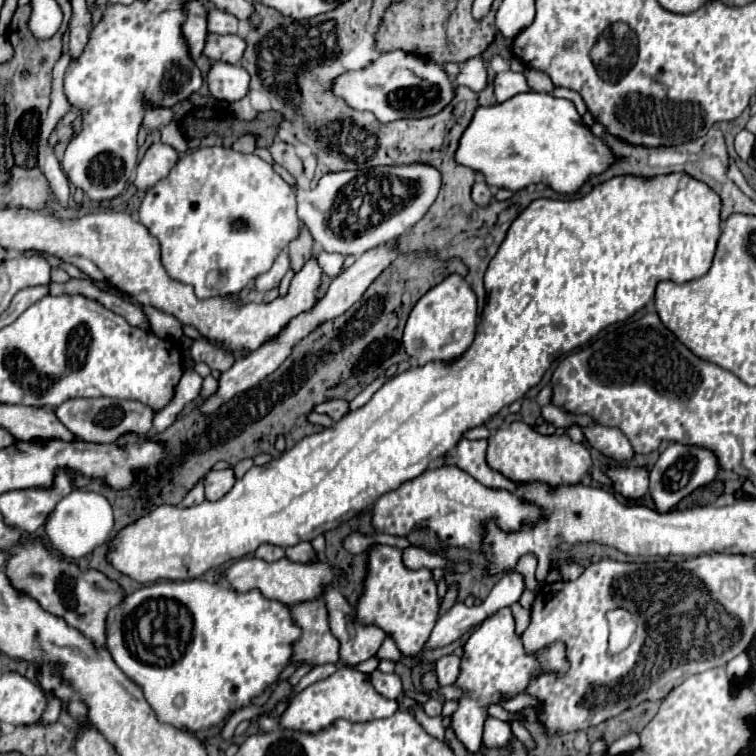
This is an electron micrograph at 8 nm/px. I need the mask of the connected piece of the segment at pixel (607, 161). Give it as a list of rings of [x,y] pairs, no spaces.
[[[541,92],[517,94],[503,104],[477,108],[469,128],[459,140],[459,150],[455,158],[459,164],[483,172],[489,186],[517,192],[529,184],[543,182],[545,186],[551,186],[559,194],[575,194],[591,176],[609,170],[615,162],[621,160],[611,152],[611,148],[601,138],[593,136],[591,130],[583,126],[583,120],[571,100],[561,100]]]

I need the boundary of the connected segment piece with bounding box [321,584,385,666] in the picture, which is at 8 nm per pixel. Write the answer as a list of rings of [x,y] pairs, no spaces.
[[[337,584],[323,588],[321,598],[329,612],[329,628],[341,642],[341,662],[347,666],[359,664],[379,650],[385,632],[377,626],[363,626],[355,620],[355,608],[347,604]]]

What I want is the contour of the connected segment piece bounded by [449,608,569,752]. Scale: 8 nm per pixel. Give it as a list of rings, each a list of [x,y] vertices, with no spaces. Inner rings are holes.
[[[501,608],[499,612],[491,614],[485,622],[477,626],[463,646],[461,674],[455,680],[455,686],[463,690],[463,696],[458,701],[457,710],[451,714],[449,728],[455,732],[455,738],[469,752],[479,752],[483,726],[489,716],[487,708],[491,704],[499,704],[503,696],[515,698],[517,694],[525,692],[529,682],[543,672],[561,676],[563,672],[567,672],[567,666],[569,660],[563,642],[555,642],[533,654],[525,652],[523,640],[515,632],[515,618],[511,614],[511,608]]]

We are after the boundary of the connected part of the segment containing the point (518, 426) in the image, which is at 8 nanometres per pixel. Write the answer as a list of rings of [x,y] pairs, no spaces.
[[[513,422],[511,426],[499,430],[493,438],[489,438],[487,464],[489,468],[503,474],[511,482],[517,482],[517,484],[543,482],[555,488],[555,486],[581,484],[585,478],[589,478],[591,454],[583,444],[575,444],[567,434],[541,436],[525,422]]]

